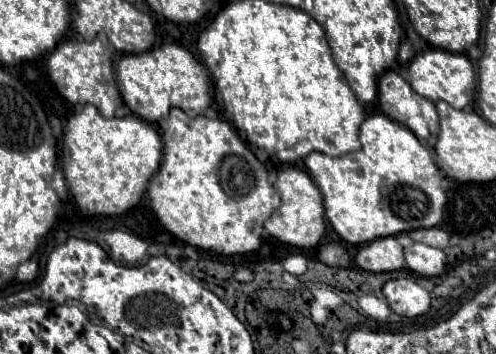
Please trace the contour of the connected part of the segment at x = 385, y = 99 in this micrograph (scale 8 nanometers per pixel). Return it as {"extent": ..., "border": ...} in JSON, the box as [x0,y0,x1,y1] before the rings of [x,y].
{"extent":[378,70,440,140],"border":[[[388,70],[384,76],[380,76],[378,100],[384,114],[408,126],[418,140],[426,140],[428,136],[438,134],[440,126],[434,102],[416,94],[410,84],[396,72]]]}

